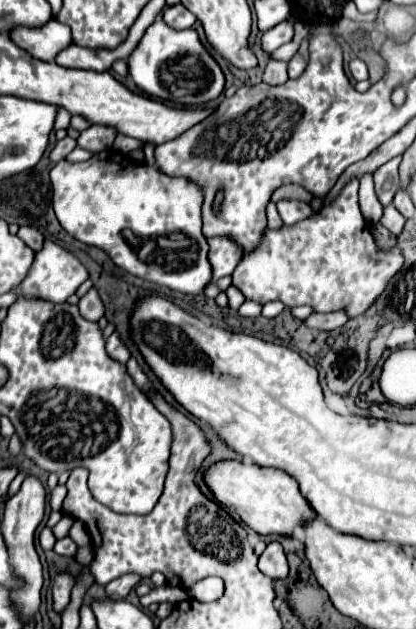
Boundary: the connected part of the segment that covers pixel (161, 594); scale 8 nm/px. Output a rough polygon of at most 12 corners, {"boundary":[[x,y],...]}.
{"boundary":[[155,587],[139,598],[141,607],[164,602],[176,606],[186,599],[182,588]]}

